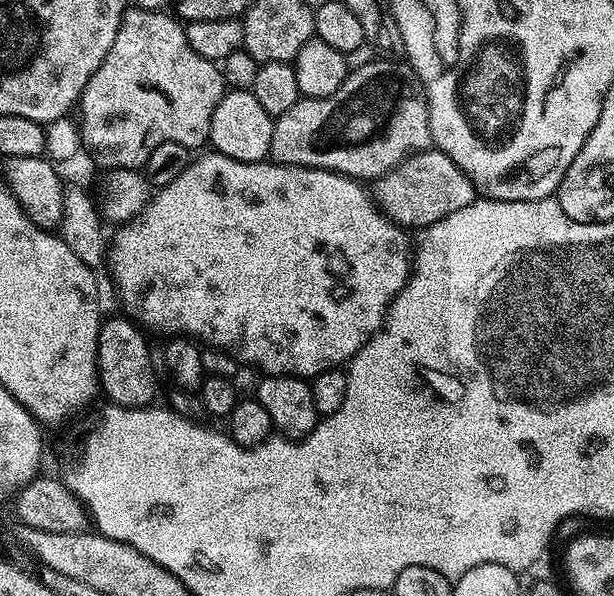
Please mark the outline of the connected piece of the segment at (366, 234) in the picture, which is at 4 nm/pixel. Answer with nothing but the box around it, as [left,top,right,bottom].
[108,150,412,378]

